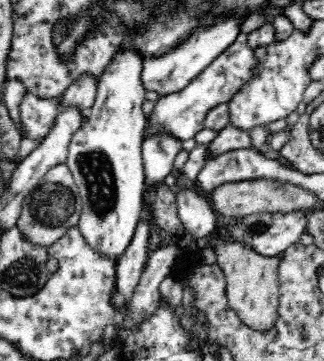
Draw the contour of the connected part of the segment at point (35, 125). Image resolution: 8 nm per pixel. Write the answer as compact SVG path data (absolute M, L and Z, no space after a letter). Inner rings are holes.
M27 92L20 105L22 137L43 139L49 133L60 109L60 97L41 99Z

